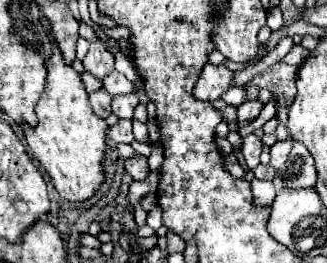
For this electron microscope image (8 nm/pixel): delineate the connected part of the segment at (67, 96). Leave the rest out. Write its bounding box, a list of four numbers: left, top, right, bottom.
[23,49,107,203]

